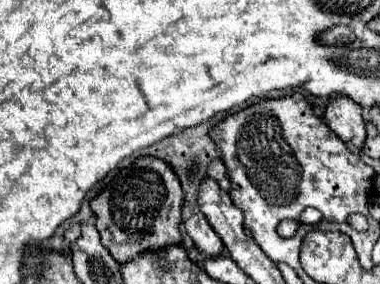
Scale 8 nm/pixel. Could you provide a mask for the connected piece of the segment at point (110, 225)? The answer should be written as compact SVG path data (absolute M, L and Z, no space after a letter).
M138 157L130 167L122 167L116 177L90 201L96 213L96 227L102 245L118 263L126 263L144 251L158 251L170 243L180 243L184 193L170 163L158 157Z

